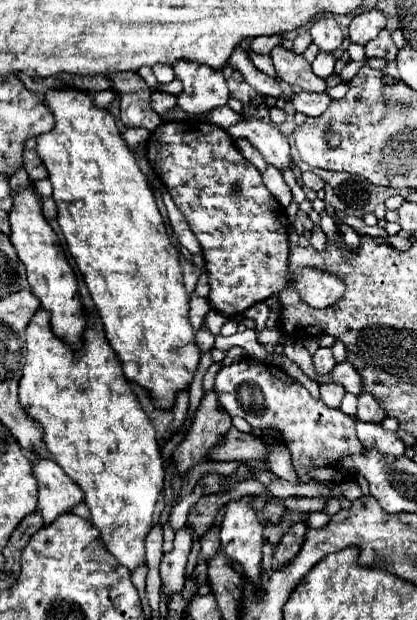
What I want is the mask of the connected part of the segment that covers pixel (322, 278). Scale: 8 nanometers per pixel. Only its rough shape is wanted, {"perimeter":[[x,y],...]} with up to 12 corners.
{"perimeter":[[312,268],[294,288],[314,308],[326,308],[344,294],[336,276]]}

